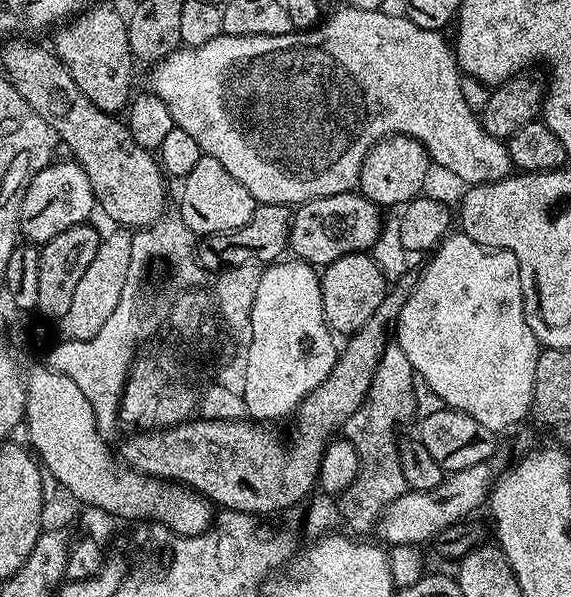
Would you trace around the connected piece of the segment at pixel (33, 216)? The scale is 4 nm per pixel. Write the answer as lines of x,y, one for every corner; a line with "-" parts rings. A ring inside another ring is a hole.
75,159
68,161
53,160
34,179
30,179
28,188
20,205
21,236
25,242
42,247
54,235
62,235
62,231
70,231
70,227
85,224
88,217
97,208
96,196
90,187
90,175
82,171

